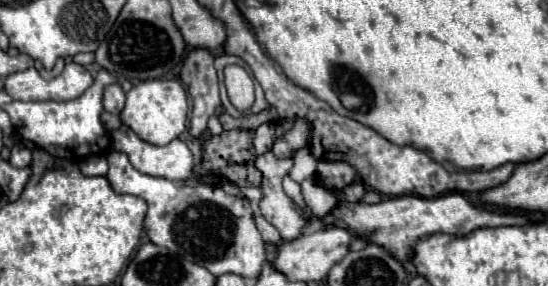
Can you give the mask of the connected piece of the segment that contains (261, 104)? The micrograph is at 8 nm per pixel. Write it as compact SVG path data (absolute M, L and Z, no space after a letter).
M253 78L253 82L255 82L255 104L251 106L251 110L249 110L247 114L259 114L259 112L263 112L263 110L271 108L271 106L267 104L267 100L265 100L265 94L263 94L261 84L259 84L255 78Z

